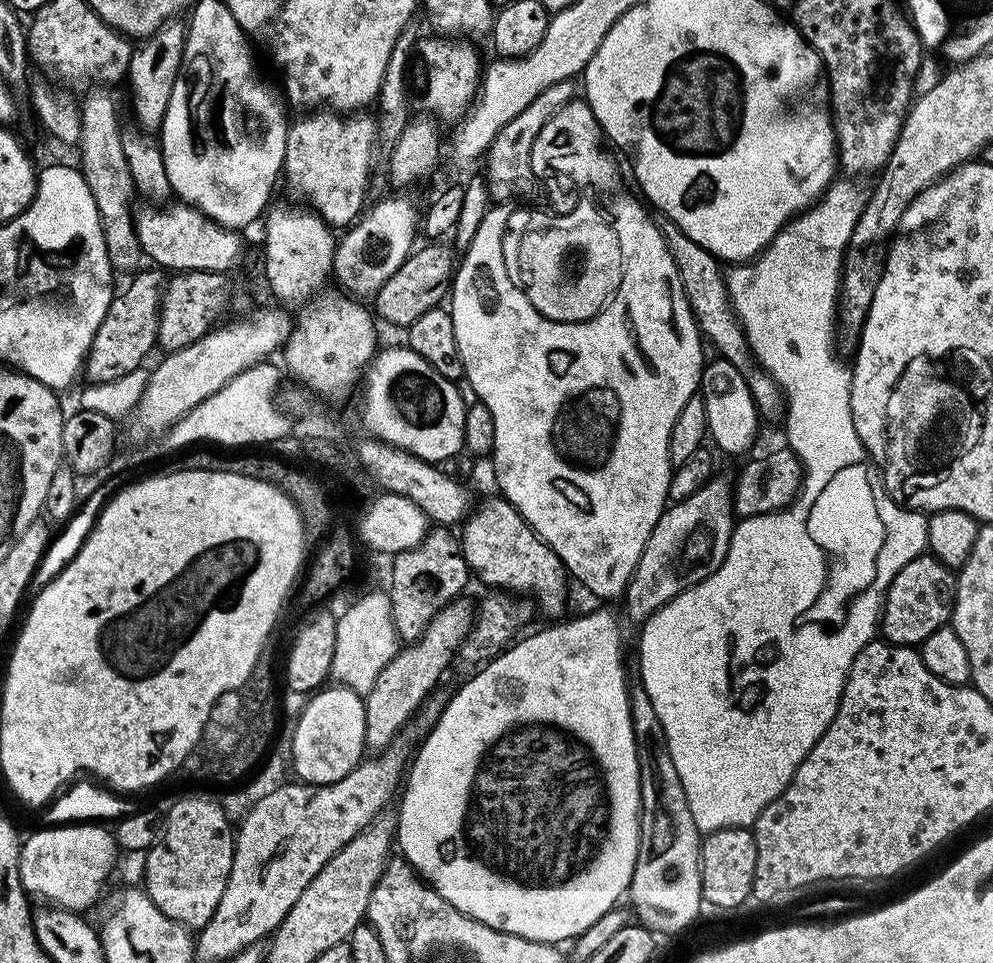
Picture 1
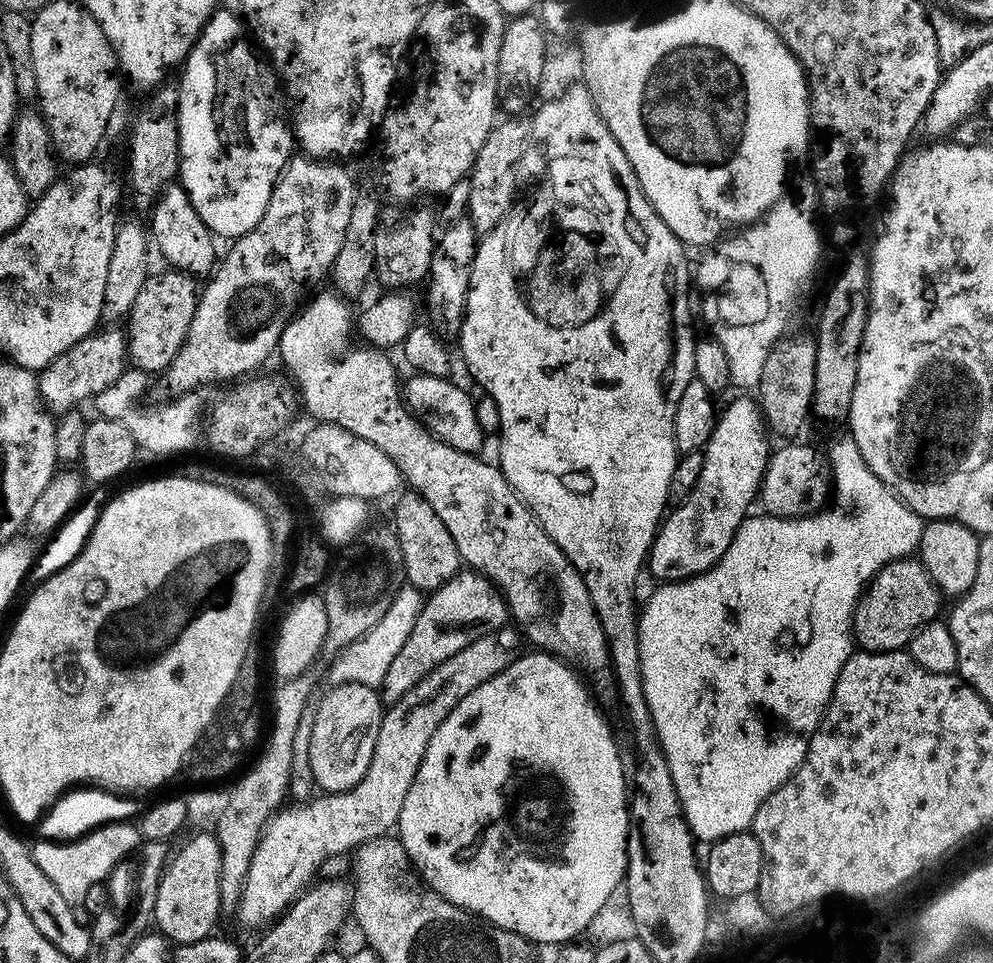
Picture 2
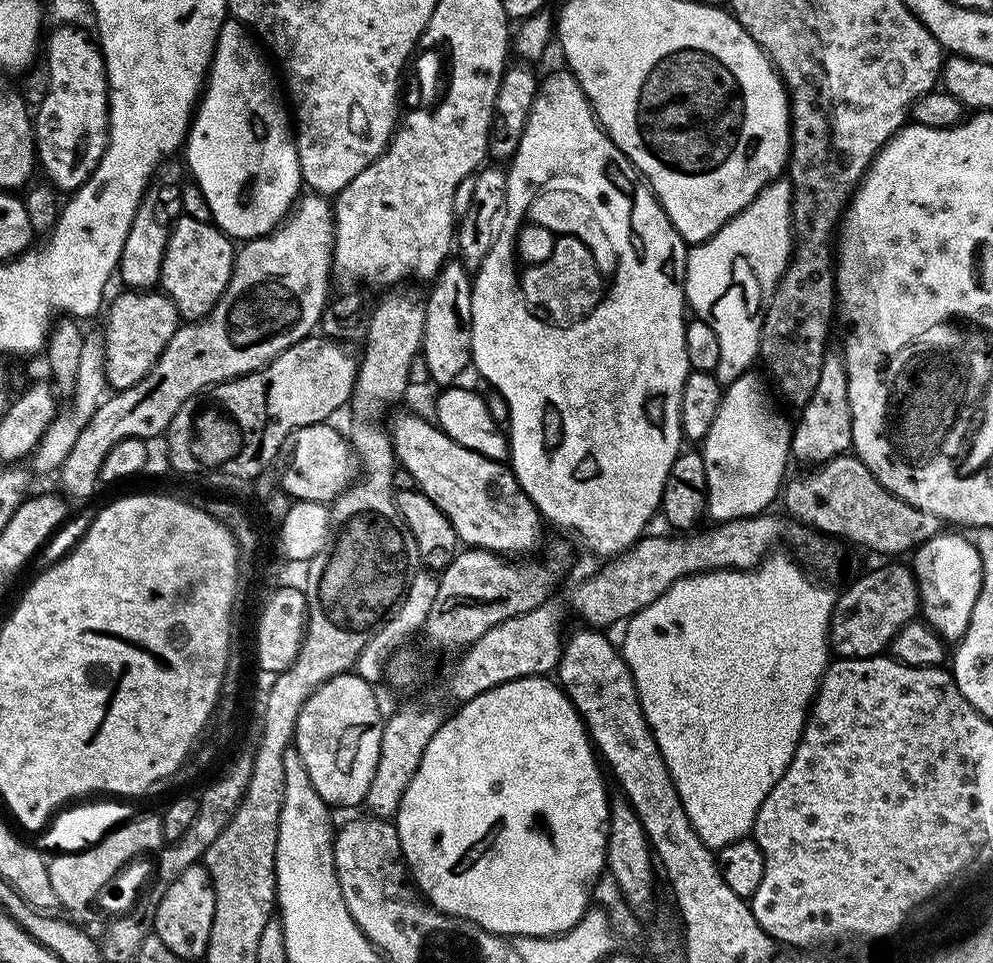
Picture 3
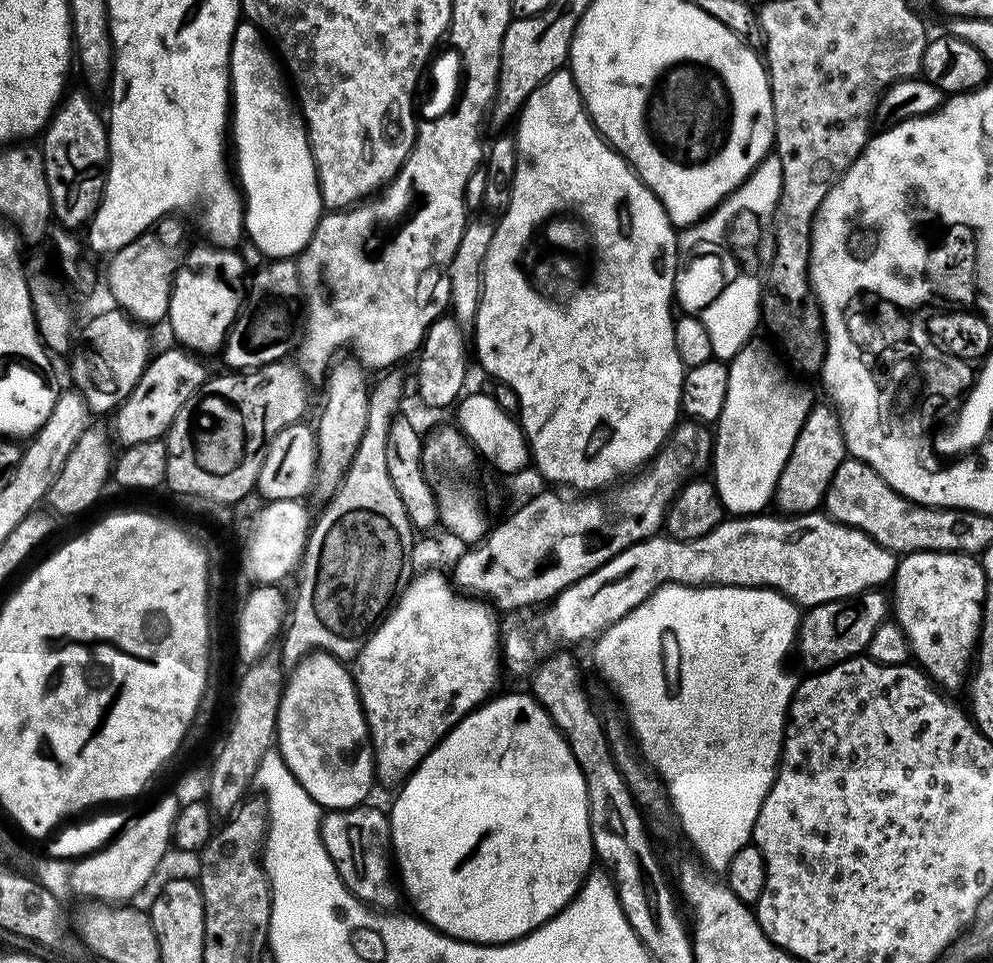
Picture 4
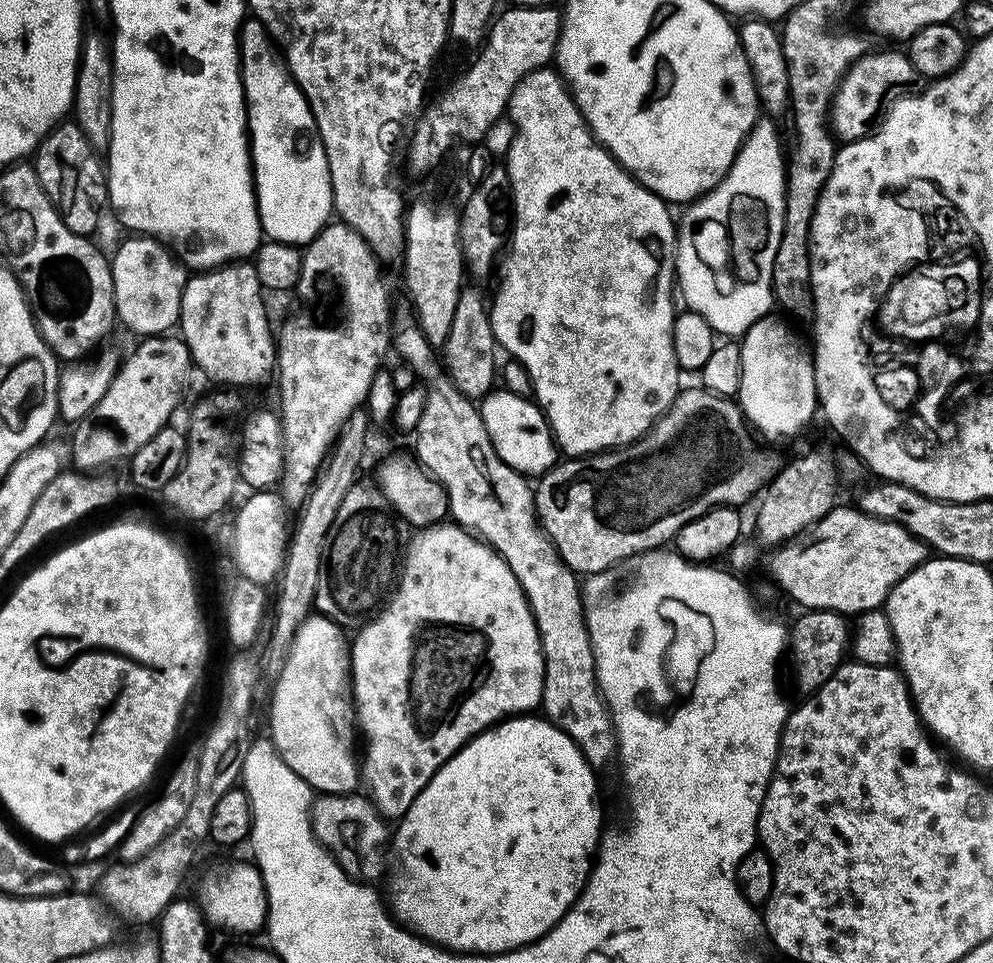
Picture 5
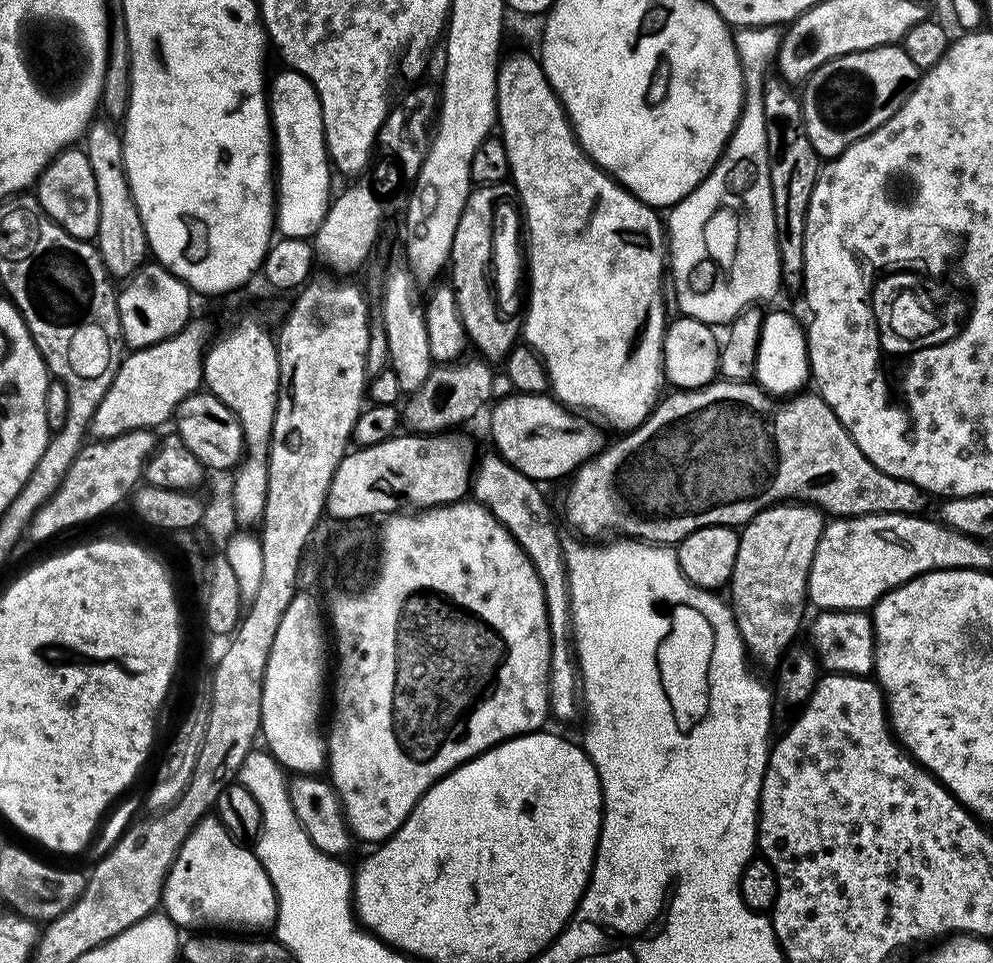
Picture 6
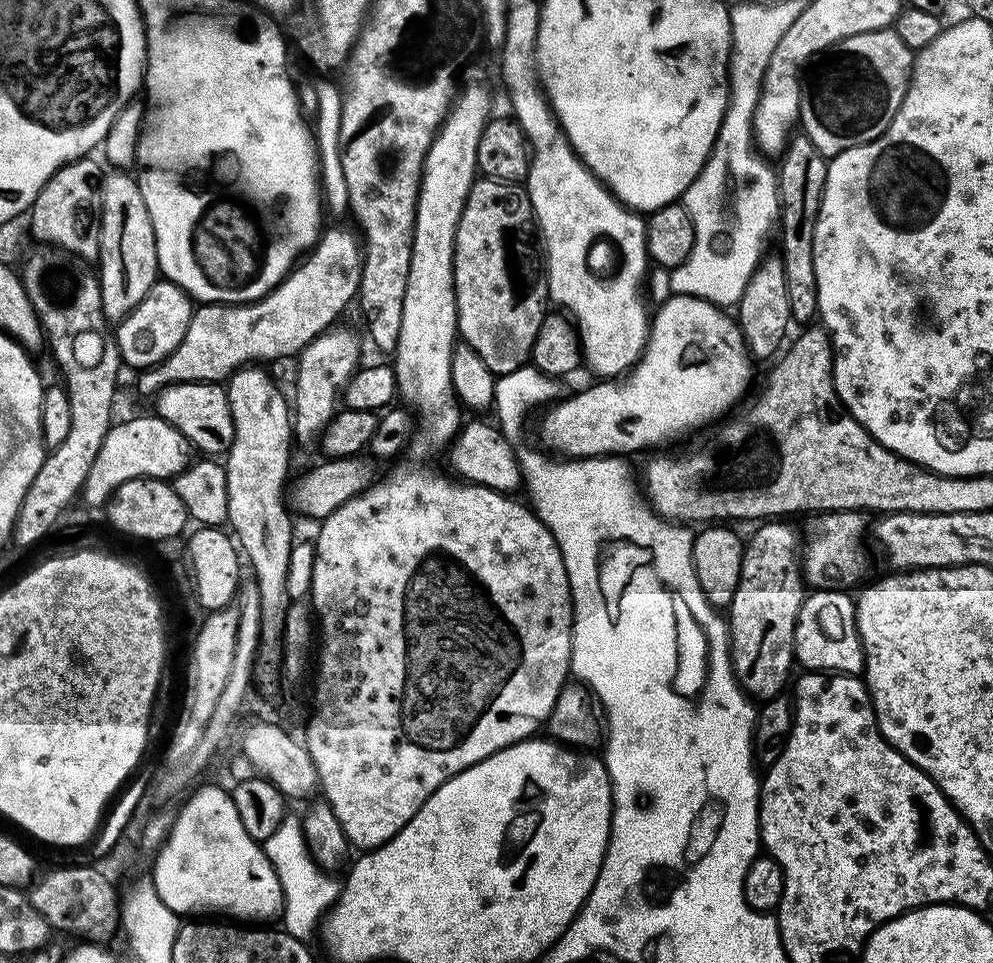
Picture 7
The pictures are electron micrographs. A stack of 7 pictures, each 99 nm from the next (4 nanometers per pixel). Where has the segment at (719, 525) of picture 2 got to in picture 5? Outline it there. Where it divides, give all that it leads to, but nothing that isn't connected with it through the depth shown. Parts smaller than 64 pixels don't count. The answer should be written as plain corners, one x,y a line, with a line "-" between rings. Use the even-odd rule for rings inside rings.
769,314
761,318
758,322
754,322
754,326
750,326
747,332
744,333
742,339
739,341
740,353
742,354
742,378
740,379
740,390
738,393
738,403
741,412
744,414
745,421
757,433
761,432
768,440
784,440
787,436
796,436
808,423
812,420
812,415
817,415
818,412
818,401
816,399
816,366
813,357
803,348
802,345
796,341
796,336
783,324
780,320
775,320
775,315

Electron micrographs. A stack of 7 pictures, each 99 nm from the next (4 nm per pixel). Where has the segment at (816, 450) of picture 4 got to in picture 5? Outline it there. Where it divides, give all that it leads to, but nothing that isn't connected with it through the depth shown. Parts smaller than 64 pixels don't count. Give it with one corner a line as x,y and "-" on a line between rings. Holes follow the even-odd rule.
804,452
785,463
763,493
764,501
756,512
756,532
764,544
779,546
795,540
805,530
817,524
837,503
838,468
824,452

